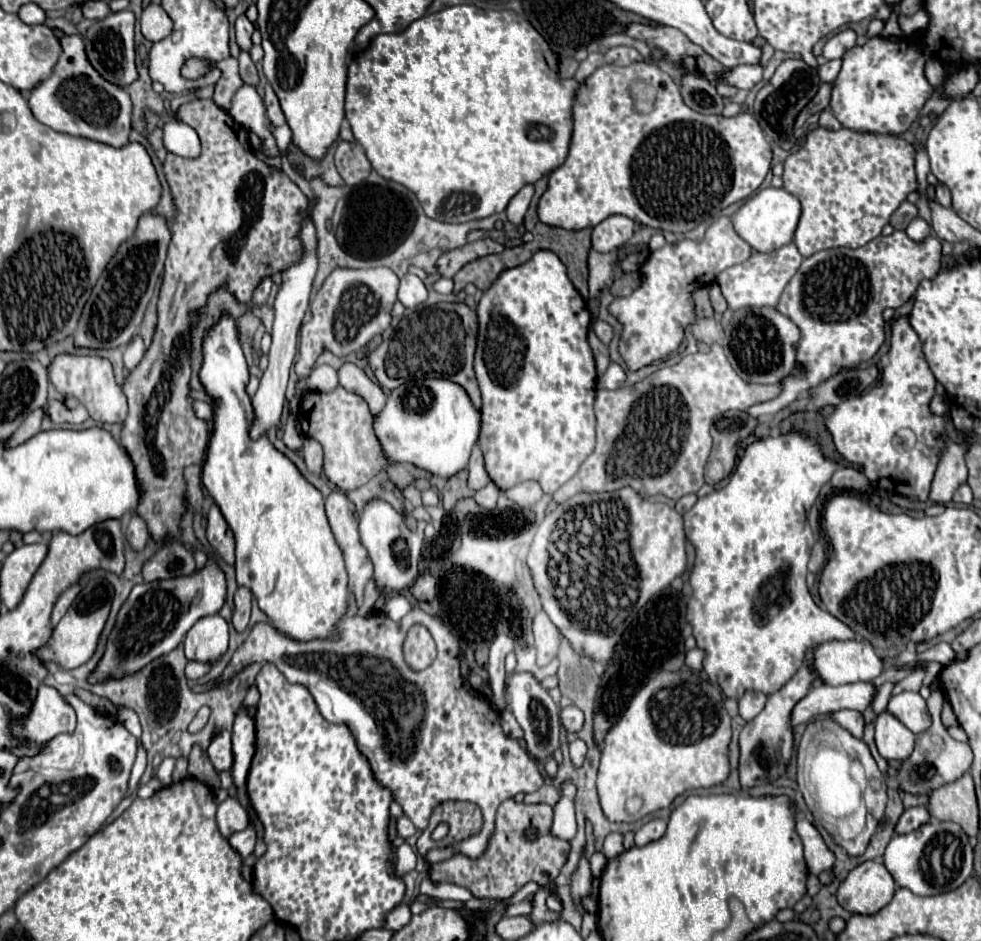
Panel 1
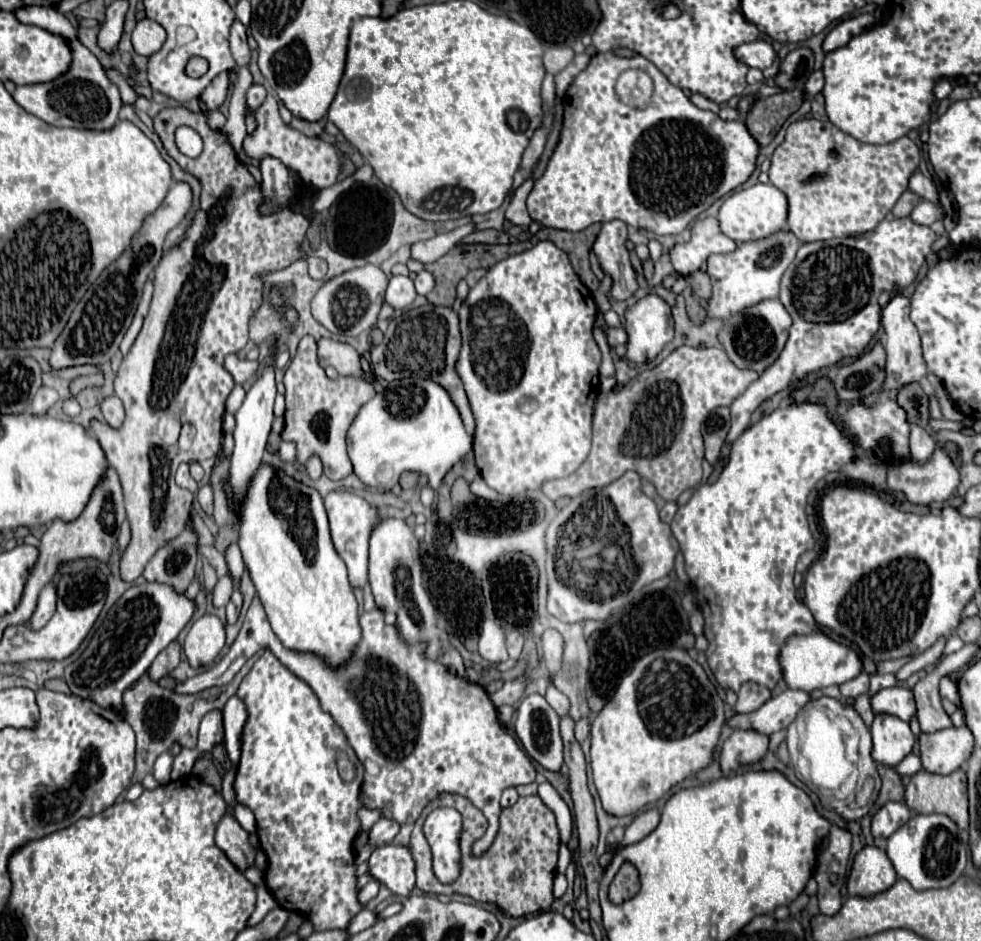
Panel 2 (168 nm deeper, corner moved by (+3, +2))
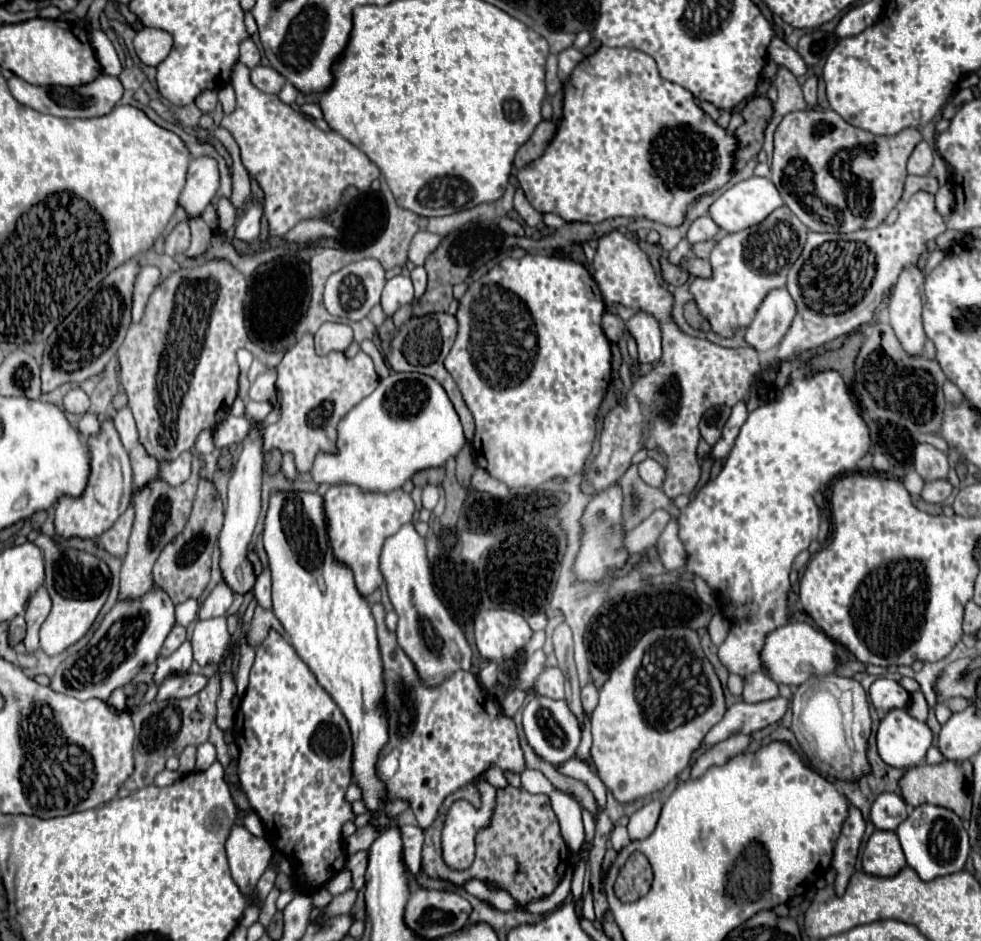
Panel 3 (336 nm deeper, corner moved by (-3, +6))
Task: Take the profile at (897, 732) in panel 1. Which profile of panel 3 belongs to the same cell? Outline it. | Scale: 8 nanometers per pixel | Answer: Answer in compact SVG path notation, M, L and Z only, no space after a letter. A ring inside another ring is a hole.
M892 709L882 717L876 741L884 763L908 769L926 759L926 751L932 745L932 731L906 709Z

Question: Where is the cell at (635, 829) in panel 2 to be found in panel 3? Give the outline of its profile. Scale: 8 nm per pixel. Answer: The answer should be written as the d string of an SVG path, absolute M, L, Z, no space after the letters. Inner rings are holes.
M652 799L650 803L646 803L644 807L640 807L632 817L630 817L630 823L628 823L628 833L630 833L630 839L646 839L656 823L658 823L658 817L660 817L660 809L662 809L662 803L658 799Z

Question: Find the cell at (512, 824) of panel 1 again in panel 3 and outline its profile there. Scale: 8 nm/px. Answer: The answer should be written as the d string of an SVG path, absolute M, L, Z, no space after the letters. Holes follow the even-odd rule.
M468 783L466 787L458 789L450 797L446 797L446 801L440 809L440 815L424 831L426 841L424 841L424 851L422 851L422 869L428 877L444 877L456 885L462 885L466 879L472 879L472 877L482 879L482 881L496 881L496 883L504 885L504 891L508 891L520 905L526 905L532 899L546 897L556 889L556 885L560 883L560 879L568 867L570 851L568 851L566 841L560 835L558 819L550 807L548 795L532 795L522 787L510 787L510 785L504 789L496 789L496 805L494 805L490 825L478 831L476 859L464 871L450 869L444 863L442 845L440 845L440 833L442 833L446 813L450 809L450 805L458 799L466 799L472 805L476 805L476 785ZM518 875L524 875L524 879L516 881Z

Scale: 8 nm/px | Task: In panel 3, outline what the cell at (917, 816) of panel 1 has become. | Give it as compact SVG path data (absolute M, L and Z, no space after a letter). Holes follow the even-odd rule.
M880 793L872 803L870 817L876 829L894 831L896 825L900 825L900 821L908 817L908 807L898 793Z

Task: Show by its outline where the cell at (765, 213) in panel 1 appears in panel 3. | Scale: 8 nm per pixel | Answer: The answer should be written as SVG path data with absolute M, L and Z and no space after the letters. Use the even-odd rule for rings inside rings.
M750 177L750 179L744 179L736 185L732 185L728 191L724 191L710 205L710 217L714 219L714 223L722 231L734 233L734 231L740 231L740 229L748 229L748 225L756 225L756 223L764 221L764 217L768 217L768 213L772 213L774 209L778 209L782 205L784 205L784 201L782 201L778 189L772 185L770 179Z

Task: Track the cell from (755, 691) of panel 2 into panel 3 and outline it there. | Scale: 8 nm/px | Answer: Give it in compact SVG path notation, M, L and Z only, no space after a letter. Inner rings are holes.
M762 671L752 673L744 679L744 701L748 703L760 703L774 699L778 695L778 685Z

